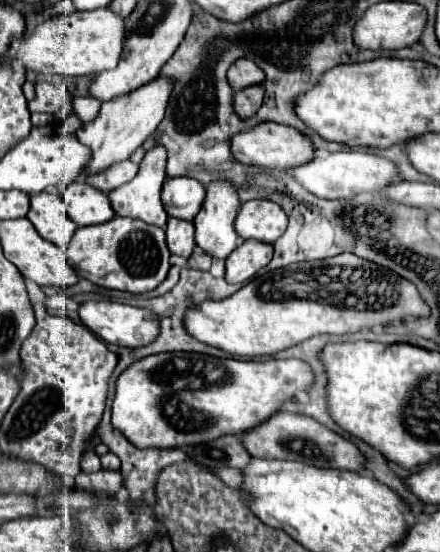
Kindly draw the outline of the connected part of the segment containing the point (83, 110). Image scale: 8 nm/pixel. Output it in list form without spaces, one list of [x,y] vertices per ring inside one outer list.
[[[76,97],[76,99],[74,99],[74,113],[76,113],[84,123],[92,121],[92,117],[96,117],[98,109],[100,109],[100,103],[98,103],[98,101],[92,101],[90,97]]]

